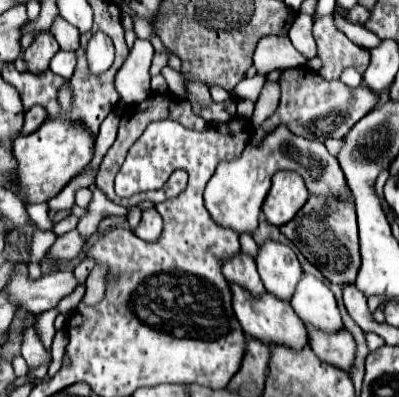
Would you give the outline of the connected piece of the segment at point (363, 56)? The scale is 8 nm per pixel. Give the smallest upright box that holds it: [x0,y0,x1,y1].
[313,18,369,80]

